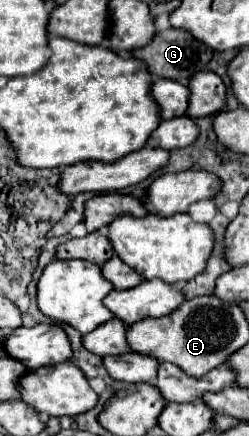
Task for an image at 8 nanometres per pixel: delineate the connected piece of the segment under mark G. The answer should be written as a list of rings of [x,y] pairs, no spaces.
[[[169,28],[169,30],[163,30],[163,32],[157,32],[153,42],[143,46],[143,48],[137,48],[133,52],[133,56],[137,56],[139,60],[143,60],[147,66],[149,66],[149,72],[157,78],[171,78],[171,80],[177,80],[181,84],[189,84],[191,76],[199,70],[207,70],[207,64],[211,62],[215,50],[199,40],[195,40],[191,36],[191,32],[187,30],[179,30],[179,28]]]

